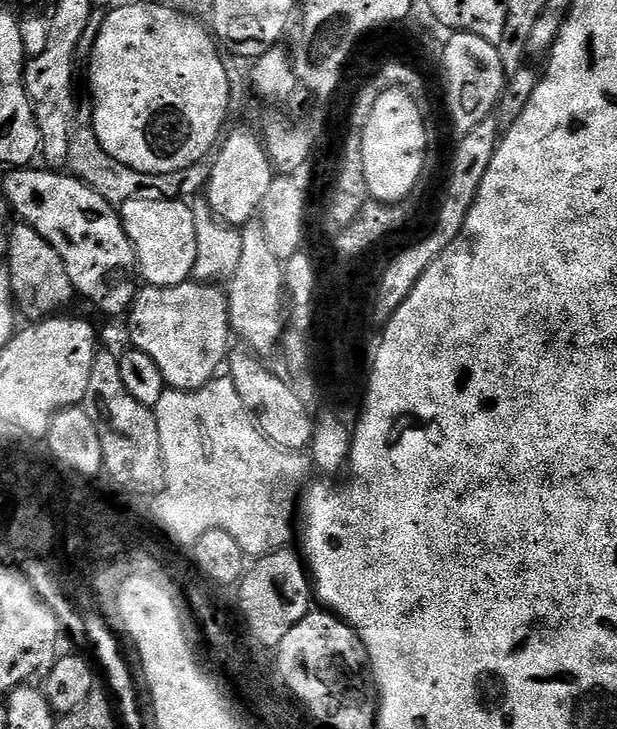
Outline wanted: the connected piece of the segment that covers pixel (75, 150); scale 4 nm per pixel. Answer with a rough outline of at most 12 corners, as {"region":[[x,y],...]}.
{"region":[[76,109],[65,167],[113,206],[199,195],[217,151],[170,174],[111,158]]}

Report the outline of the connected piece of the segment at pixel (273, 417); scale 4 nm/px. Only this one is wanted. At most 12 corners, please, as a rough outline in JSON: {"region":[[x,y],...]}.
{"region":[[248,350],[227,375],[268,440],[305,451],[310,408],[283,375]]}

